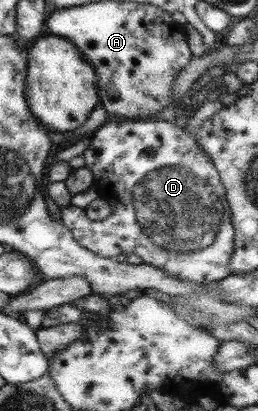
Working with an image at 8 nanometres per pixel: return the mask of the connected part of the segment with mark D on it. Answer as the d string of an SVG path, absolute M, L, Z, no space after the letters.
M161 117L158 118L138 118L138 120L115 121L102 124L96 128L89 138L88 148L85 148L81 154L84 161L83 168L86 168L93 177L93 189L101 199L107 201L109 213L104 220L91 221L86 218L83 209L73 206L61 207L60 221L70 229L73 239L82 248L102 258L115 258L118 254L134 254L140 256L142 263L149 264L154 268L159 268L162 272L183 280L184 282L213 282L226 278L231 274L230 257L234 250L233 243L233 224L231 223L231 214L226 202L225 188L219 181L219 175L214 169L212 161L205 155L205 152L199 147L197 142L190 136L189 132L182 127L174 124L173 121L166 121Z

